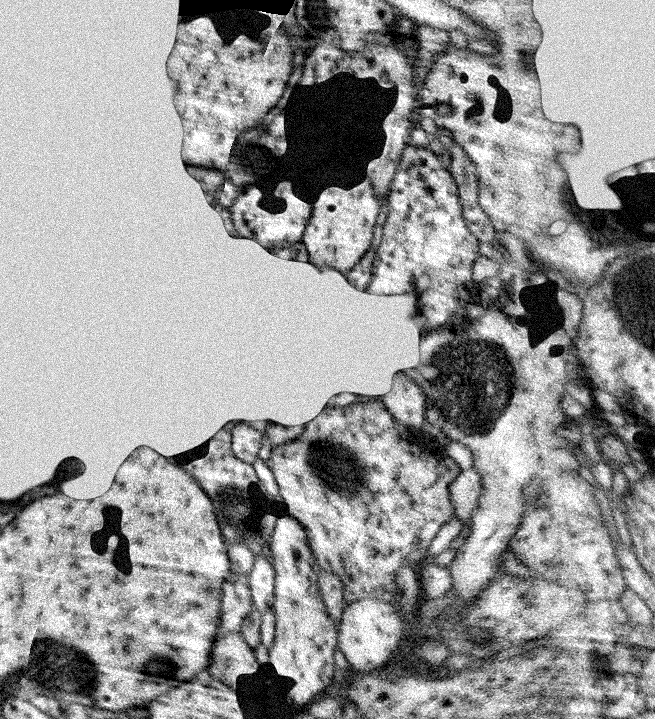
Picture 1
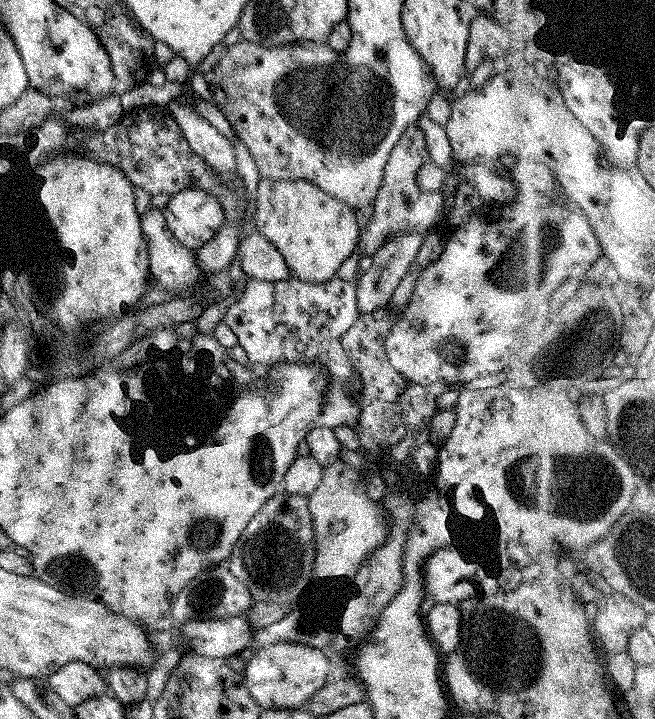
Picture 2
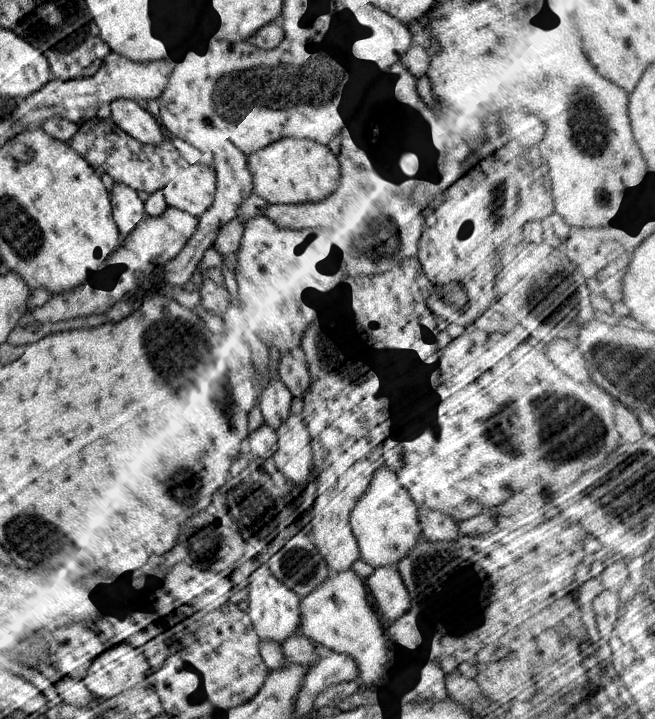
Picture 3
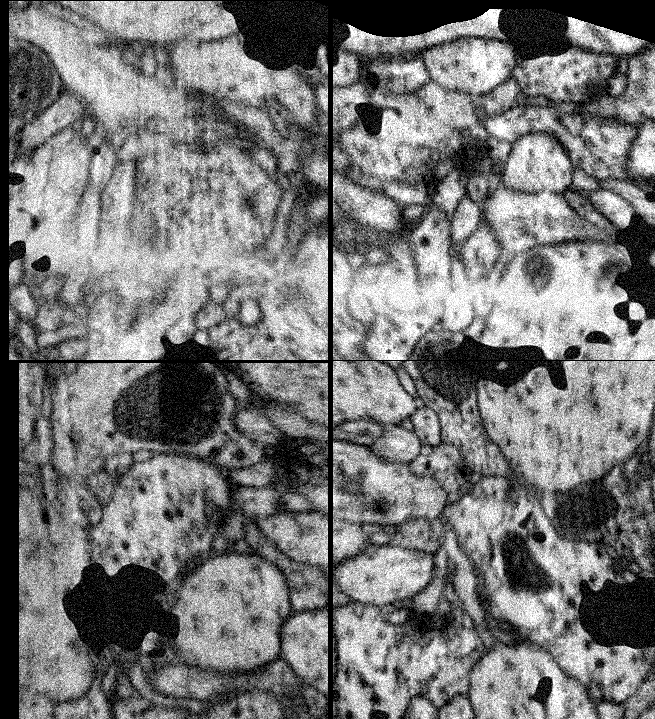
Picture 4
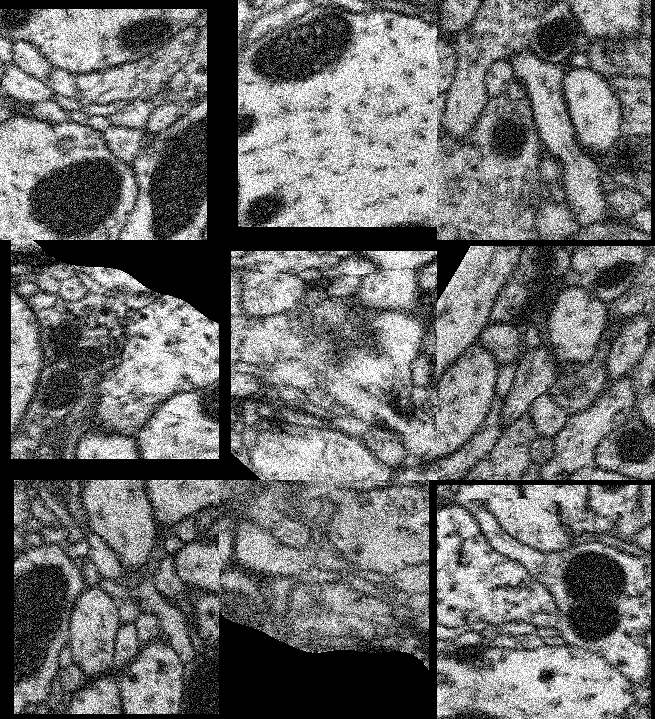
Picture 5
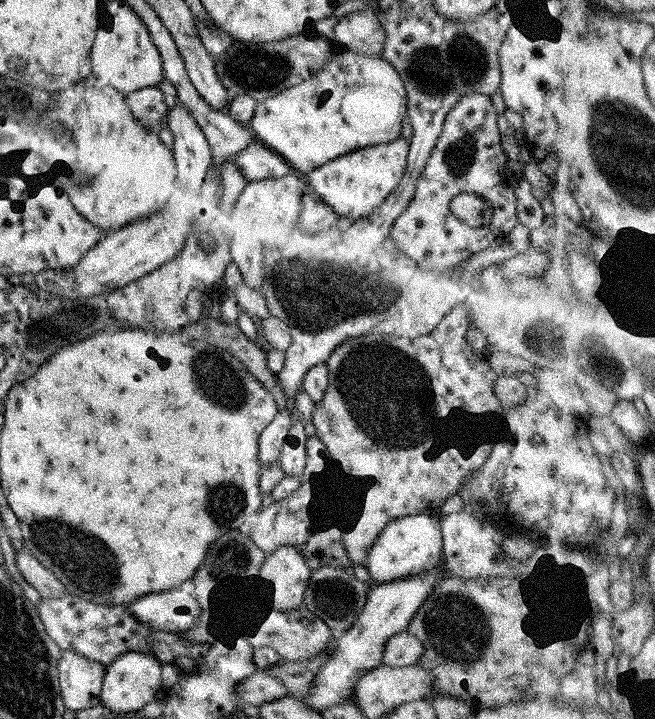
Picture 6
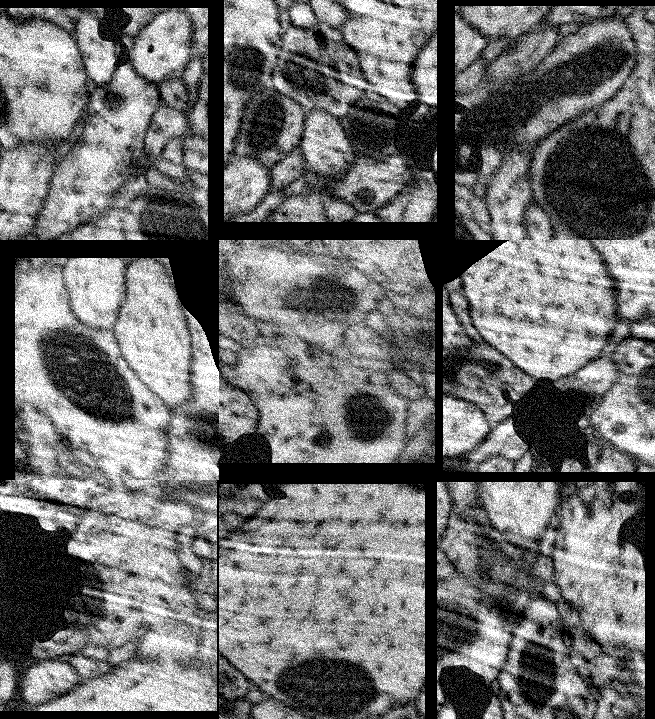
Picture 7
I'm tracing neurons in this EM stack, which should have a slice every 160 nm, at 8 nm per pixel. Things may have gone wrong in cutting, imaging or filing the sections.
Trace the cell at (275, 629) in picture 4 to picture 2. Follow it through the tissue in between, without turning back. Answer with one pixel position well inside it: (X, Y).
(310, 234)

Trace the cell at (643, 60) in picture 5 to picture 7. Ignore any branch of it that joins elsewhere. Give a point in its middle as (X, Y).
(321, 69)

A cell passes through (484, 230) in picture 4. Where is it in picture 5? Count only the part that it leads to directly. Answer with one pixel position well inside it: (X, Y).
(631, 450)

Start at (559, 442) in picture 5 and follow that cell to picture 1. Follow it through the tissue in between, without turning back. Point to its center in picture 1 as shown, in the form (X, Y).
(204, 708)

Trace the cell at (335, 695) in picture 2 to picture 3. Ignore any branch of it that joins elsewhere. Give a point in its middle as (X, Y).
(296, 650)

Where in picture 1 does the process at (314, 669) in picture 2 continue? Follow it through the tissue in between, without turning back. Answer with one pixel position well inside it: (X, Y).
(304, 657)

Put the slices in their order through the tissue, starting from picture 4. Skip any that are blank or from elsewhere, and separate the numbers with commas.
4, 1, 5, 6, 7, 3, 2

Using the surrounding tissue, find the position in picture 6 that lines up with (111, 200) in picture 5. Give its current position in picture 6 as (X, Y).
(371, 354)

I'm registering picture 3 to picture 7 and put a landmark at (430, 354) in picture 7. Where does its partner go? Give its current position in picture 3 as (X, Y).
(636, 386)

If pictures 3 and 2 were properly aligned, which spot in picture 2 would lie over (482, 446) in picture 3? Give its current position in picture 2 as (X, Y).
(510, 495)

